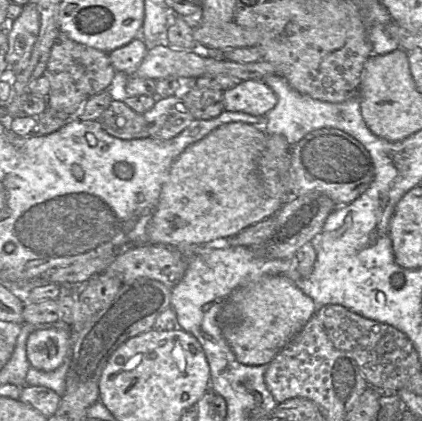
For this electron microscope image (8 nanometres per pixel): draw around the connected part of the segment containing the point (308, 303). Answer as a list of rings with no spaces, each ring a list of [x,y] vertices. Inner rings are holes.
[[[267,275],[233,291],[218,310],[216,321],[238,362],[267,365],[303,328],[318,307],[292,280]]]

